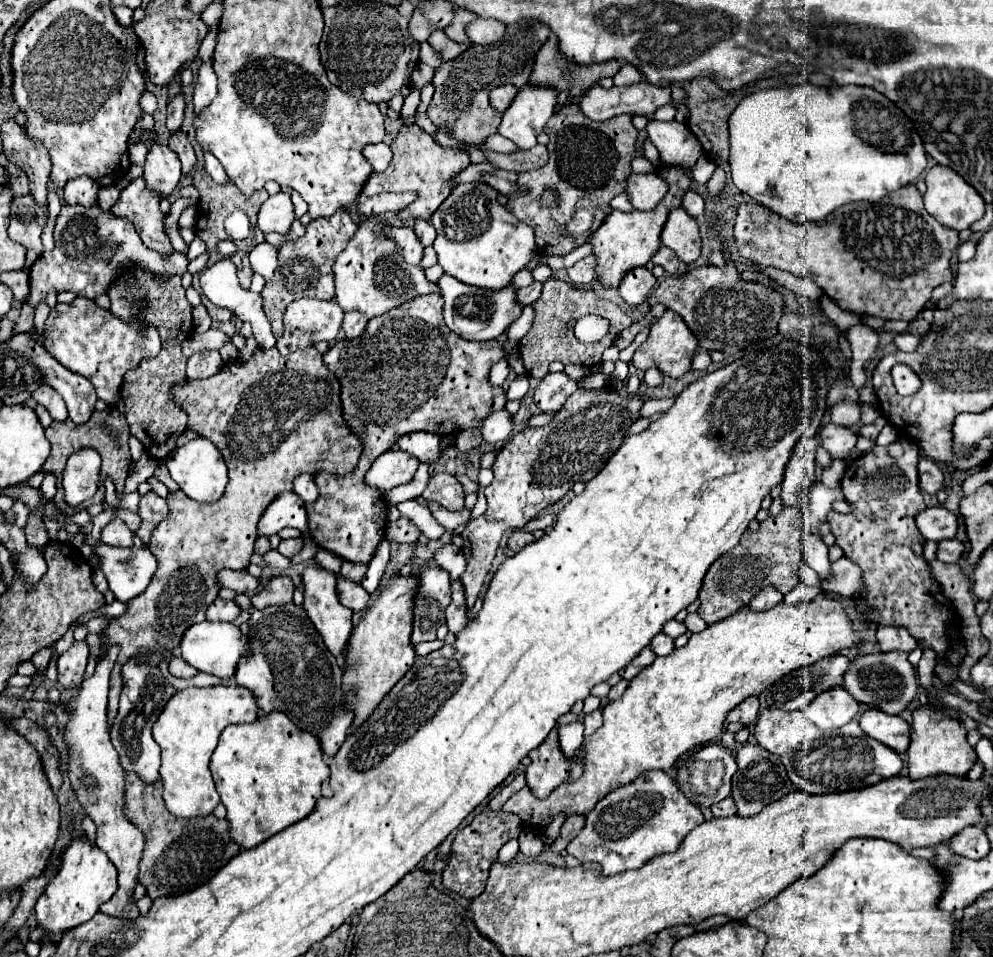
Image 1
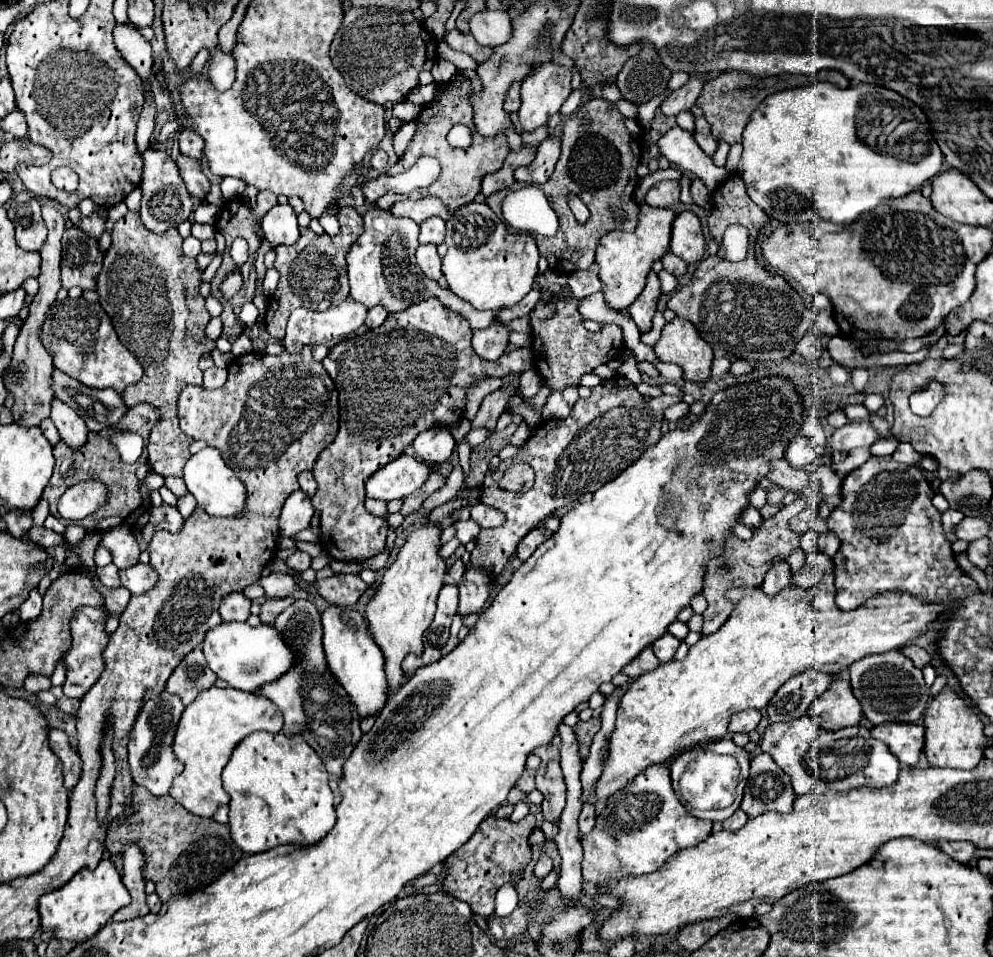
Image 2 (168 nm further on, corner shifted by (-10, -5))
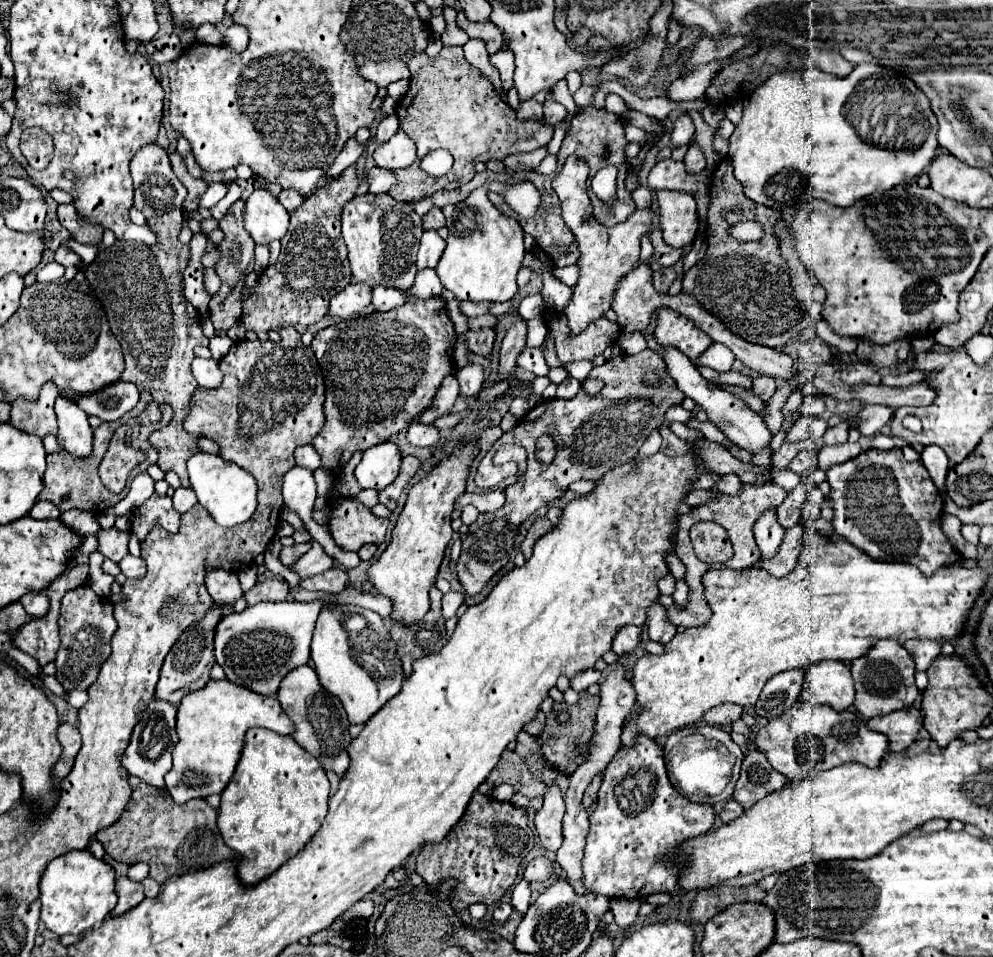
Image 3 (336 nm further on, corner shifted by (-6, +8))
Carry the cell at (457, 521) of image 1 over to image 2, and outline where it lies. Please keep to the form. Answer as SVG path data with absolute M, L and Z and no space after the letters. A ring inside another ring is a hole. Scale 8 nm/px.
M477 503L475 507L465 507L465 509L457 509L451 513L453 521L461 521L461 519L469 519L479 523L479 527L497 527L505 521L503 513L499 513L497 509L491 509L485 503Z

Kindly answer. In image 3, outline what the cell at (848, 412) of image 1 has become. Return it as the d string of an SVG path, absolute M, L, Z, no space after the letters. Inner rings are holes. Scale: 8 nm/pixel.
M803 396L803 402L799 406L799 412L803 416L819 416L825 410L825 404L819 396Z

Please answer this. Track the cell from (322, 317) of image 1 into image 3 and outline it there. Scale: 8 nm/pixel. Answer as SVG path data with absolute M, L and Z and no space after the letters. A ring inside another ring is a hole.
M351 282L343 292L331 300L329 316L346 320L360 315L363 308L371 304L371 288L361 282Z

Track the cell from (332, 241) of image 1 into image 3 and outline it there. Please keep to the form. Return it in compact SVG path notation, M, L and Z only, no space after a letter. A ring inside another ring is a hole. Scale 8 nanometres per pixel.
M349 166L345 168L337 178L333 178L331 182L319 186L313 194L309 194L305 198L305 202L297 208L291 210L291 222L289 222L289 230L287 234L281 238L281 254L279 260L265 268L265 272L259 276L253 294L243 287L241 298L241 322L245 326L245 330L253 330L261 340L267 340L267 332L269 328L279 328L279 326L291 326L291 324L301 324L301 326L309 326L319 322L321 318L325 318L327 310L329 310L329 302L331 298L341 292L349 280L351 280L351 268L349 268L349 260L347 260L347 248L341 236L341 206L347 204L353 196L355 190L359 186L359 178L357 178L357 166Z

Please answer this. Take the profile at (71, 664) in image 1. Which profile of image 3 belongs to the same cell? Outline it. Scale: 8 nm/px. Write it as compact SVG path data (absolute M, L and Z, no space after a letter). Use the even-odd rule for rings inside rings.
M87 584L75 590L69 590L61 600L59 612L59 636L61 646L57 650L57 680L65 690L87 690L95 680L101 666L111 656L111 638L117 630L117 622L113 618L113 602L97 596Z

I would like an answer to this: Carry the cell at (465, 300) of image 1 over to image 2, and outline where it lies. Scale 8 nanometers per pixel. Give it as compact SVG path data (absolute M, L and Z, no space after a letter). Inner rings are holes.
M519 317L509 323L503 323L499 319L493 319L493 323L487 329L475 329L473 331L473 349L483 359L499 359L509 345L509 335L513 331L531 333L529 317Z

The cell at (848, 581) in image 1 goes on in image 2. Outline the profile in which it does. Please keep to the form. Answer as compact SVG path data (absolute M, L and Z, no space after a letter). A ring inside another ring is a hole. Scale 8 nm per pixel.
M817 551L813 555L807 555L807 563L805 563L803 571L799 575L793 575L791 581L793 581L793 585L799 585L803 589L811 589L827 575L827 571L833 571L833 569L835 569L833 559L829 559L827 555Z

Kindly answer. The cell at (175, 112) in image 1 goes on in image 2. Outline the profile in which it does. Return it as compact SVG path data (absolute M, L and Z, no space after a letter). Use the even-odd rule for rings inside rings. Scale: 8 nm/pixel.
M183 129L179 133L179 145L181 145L181 153L201 159L201 151L203 151L203 139L193 131L193 129Z

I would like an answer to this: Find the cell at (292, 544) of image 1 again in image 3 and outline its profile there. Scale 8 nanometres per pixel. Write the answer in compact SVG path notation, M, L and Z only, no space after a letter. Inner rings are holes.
M305 542L305 544L295 544L295 546L291 546L291 548L285 546L285 548L281 550L279 560L281 560L283 566L289 568L289 566L293 566L293 564L295 564L295 562L297 562L297 560L299 560L299 558L309 550L309 548L311 548L309 542Z

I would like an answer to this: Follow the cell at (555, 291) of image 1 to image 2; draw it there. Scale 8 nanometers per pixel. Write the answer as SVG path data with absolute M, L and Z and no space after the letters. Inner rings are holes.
M553 295L549 301L539 301L529 313L533 331L533 357L535 369L545 379L549 389L565 389L567 385L579 385L579 377L591 373L595 367L621 355L623 329L615 323L601 323L599 331L589 331L583 325L583 315L579 313L581 299L573 295Z

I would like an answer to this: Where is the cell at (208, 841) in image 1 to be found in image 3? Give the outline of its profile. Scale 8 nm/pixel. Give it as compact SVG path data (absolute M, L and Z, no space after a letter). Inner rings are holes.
M129 776L129 786L133 794L123 816L95 834L95 840L103 844L105 852L113 860L125 864L147 862L151 868L149 876L157 884L163 884L171 876L205 870L217 862L235 858L235 852L223 846L223 838L217 830L217 810L203 798L195 798L179 806L165 790L151 788L137 776Z

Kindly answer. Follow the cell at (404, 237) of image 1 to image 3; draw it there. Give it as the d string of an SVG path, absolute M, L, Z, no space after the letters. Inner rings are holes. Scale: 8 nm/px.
M427 230L421 236L421 246L419 246L419 254L417 254L417 268L435 269L443 250L445 250L445 240L435 232L435 230Z

